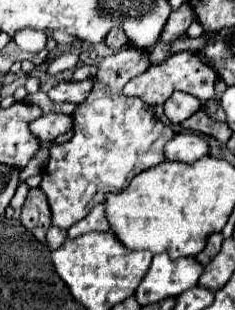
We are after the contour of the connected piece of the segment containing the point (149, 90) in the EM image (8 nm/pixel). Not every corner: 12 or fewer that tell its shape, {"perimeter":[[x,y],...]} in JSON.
{"perimeter":[[178,52],[132,78],[124,96],[158,106],[174,90],[204,106],[216,98],[216,72]]}

